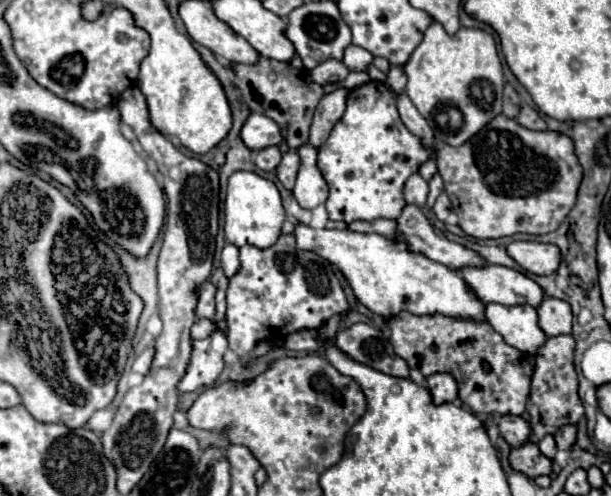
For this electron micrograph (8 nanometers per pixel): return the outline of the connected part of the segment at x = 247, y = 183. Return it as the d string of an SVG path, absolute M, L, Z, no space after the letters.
M239 170L229 178L227 200L225 200L225 240L237 248L251 244L261 250L273 246L281 236L281 226L285 222L285 210L281 204L279 190L273 182L261 178L255 172Z

